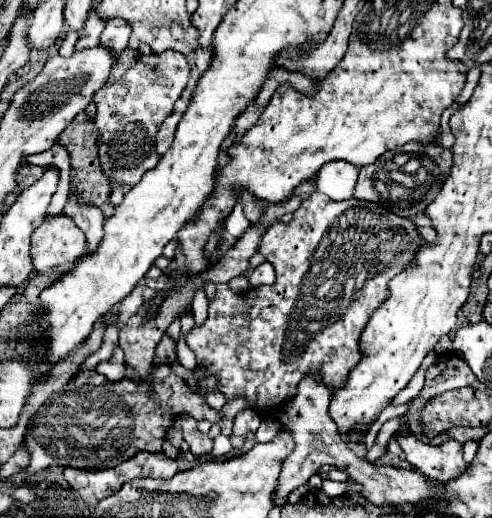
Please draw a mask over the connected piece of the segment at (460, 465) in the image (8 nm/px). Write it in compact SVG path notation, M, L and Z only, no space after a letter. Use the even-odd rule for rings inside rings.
M399 431L395 433L395 437L399 437L399 445L407 455L409 463L429 479L451 481L467 469L463 461L463 445L457 441L447 441L437 447L419 441L413 431L409 431L409 439L403 439Z

